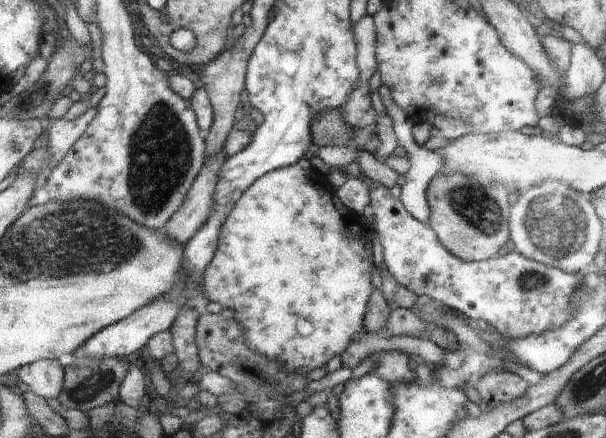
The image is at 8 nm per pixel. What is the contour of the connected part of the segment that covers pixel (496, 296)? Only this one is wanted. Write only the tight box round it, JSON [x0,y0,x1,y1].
[368,185,584,343]

